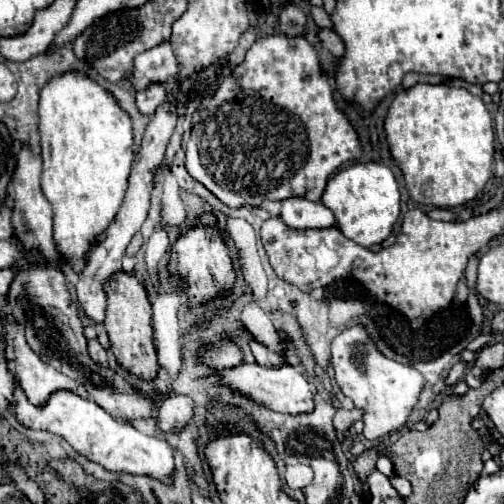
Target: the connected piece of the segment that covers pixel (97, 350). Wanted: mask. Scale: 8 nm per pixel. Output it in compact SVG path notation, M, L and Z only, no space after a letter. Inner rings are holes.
M88 340L88 356L100 364L100 366L106 366L106 350L100 346L98 340Z

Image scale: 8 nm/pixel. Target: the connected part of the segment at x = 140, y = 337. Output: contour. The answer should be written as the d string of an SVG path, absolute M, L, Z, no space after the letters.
M120 270L108 280L104 292L108 298L104 328L110 336L112 352L118 364L144 380L154 378L158 370L158 360L156 360L156 352L152 346L152 322L150 322L152 306L150 306L150 296L148 296L146 286L140 284L140 280L134 274Z

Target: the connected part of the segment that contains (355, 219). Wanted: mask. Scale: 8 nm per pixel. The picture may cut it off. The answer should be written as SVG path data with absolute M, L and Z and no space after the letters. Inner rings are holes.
M378 162L354 164L336 172L322 194L322 202L334 212L340 232L360 246L372 246L386 240L400 216L400 190L392 170Z

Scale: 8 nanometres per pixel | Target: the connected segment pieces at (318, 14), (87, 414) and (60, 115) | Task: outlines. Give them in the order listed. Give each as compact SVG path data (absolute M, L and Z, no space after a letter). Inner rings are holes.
M312 6L312 18L314 18L314 22L316 22L320 28L332 30L332 20L330 20L330 16L324 12L324 8L314 8L314 6Z
M16 386L14 392L16 404L10 406L10 410L16 414L16 418L36 430L48 430L52 434L62 436L78 454L86 456L88 460L104 466L110 472L126 472L126 474L144 474L152 476L154 480L160 480L164 484L172 484L174 478L174 448L156 436L148 436L138 432L132 424L122 424L116 422L104 408L98 404L80 398L72 392L54 392L46 406L34 406L26 400L24 392Z
M68 70L68 72L62 72L62 74L56 74L52 76L42 92L40 92L40 108L38 108L38 114L40 114L40 146L42 146L42 160L44 160L44 166L42 166L42 192L46 196L46 200L52 204L52 212L54 212L54 242L56 242L56 250L64 256L64 260L76 270L80 272L84 268L84 256L92 250L92 242L98 240L106 228L110 226L110 222L114 220L120 204L122 204L122 198L124 198L124 192L126 192L126 184L128 184L128 174L130 174L130 166L132 166L132 160L134 160L134 142L132 142L132 120L128 116L126 110L120 108L118 100L106 90L102 88L98 82L94 82L88 74L84 72L78 72L78 70Z

